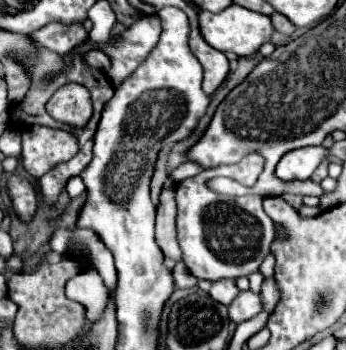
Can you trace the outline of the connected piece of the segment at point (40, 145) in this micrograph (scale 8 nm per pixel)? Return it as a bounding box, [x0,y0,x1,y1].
[22,127,78,177]

